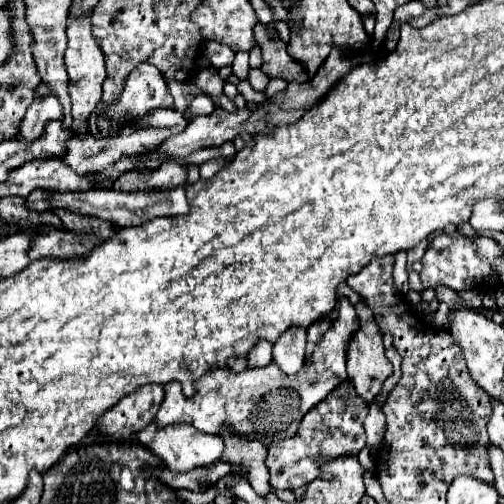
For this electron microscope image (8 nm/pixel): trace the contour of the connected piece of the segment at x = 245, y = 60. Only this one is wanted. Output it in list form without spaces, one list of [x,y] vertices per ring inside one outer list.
[[[237,52],[232,65],[233,74],[239,79],[245,80],[248,76],[249,54],[248,52]]]

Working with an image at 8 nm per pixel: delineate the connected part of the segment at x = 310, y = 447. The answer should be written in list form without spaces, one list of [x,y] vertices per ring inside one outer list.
[[[343,381],[325,401],[317,403],[299,425],[299,431],[289,441],[279,441],[277,445],[270,445],[266,457],[266,465],[271,471],[270,483],[274,490],[290,489],[307,485],[317,477],[317,465],[341,457],[345,453],[359,453],[365,445],[363,433],[363,419],[367,415],[367,403],[357,395],[351,381]]]

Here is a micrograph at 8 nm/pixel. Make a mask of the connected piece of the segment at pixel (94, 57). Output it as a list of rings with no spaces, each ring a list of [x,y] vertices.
[[[85,11],[81,15],[69,15],[67,19],[67,51],[65,51],[65,67],[69,73],[69,95],[71,95],[71,113],[73,113],[73,131],[85,133],[87,131],[87,119],[89,113],[95,109],[97,101],[101,99],[101,83],[105,79],[105,55],[93,37],[91,31],[91,11]]]

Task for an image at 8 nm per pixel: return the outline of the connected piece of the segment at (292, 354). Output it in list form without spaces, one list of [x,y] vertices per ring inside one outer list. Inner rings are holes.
[[[297,327],[293,331],[285,331],[273,345],[273,363],[287,375],[299,373],[305,363],[305,343],[307,343],[305,329]]]

